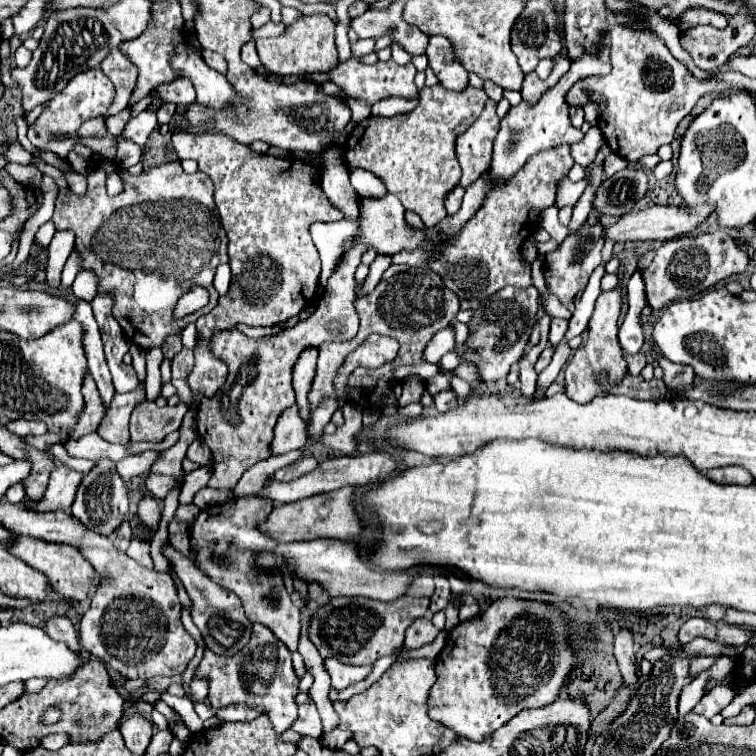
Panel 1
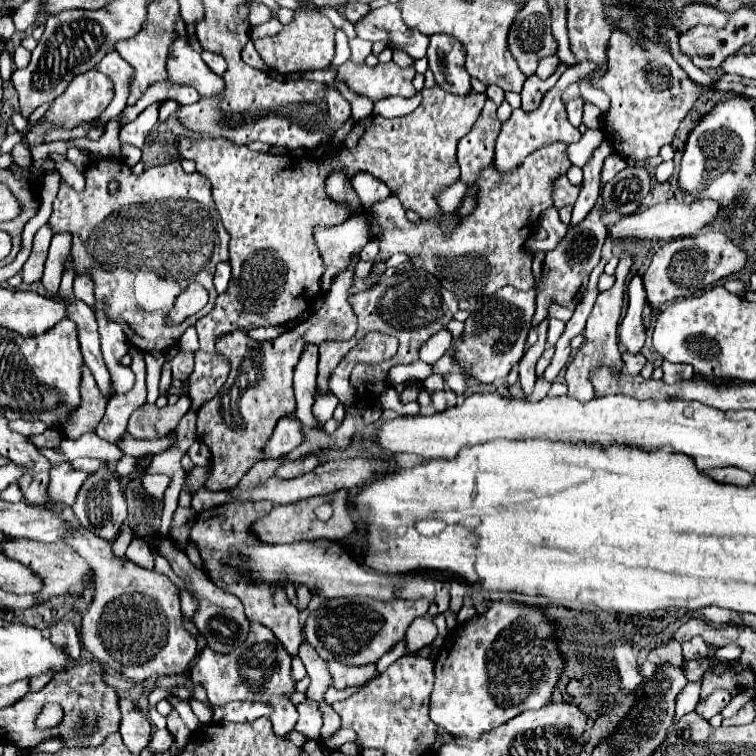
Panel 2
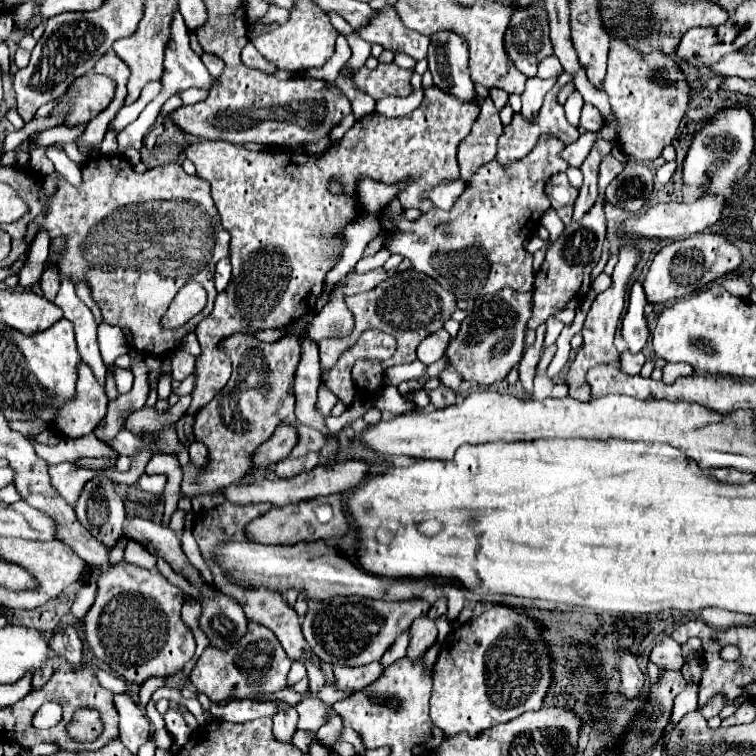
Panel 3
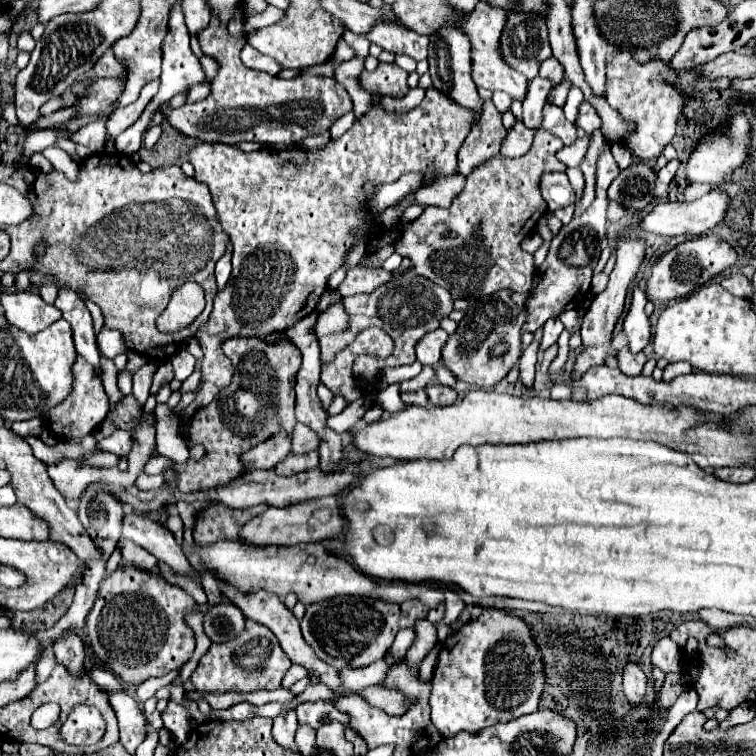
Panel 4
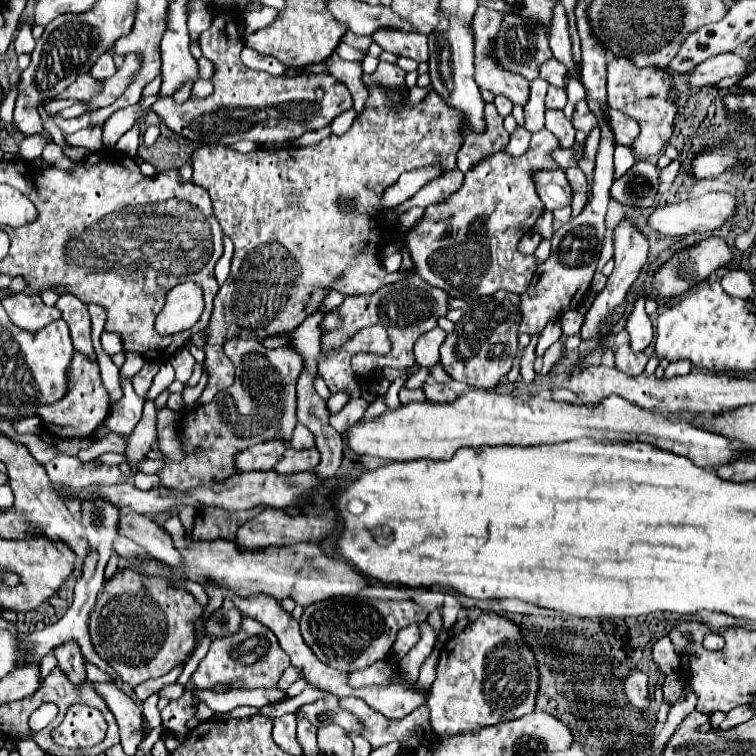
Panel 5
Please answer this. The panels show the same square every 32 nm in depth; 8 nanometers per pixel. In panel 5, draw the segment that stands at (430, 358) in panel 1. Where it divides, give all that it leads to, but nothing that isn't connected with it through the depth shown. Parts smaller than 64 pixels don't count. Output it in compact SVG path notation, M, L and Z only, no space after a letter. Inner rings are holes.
M436 327L422 334L414 344L414 356L420 366L434 366L440 360L440 346L446 339L447 333Z

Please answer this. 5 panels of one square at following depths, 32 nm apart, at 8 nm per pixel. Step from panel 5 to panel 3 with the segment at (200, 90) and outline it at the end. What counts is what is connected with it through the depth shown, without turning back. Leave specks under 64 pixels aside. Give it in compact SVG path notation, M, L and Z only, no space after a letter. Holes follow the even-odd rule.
M188 88L188 90L178 92L176 96L182 100L182 104L196 104L196 102L200 102L204 98L204 92L200 92L198 88Z

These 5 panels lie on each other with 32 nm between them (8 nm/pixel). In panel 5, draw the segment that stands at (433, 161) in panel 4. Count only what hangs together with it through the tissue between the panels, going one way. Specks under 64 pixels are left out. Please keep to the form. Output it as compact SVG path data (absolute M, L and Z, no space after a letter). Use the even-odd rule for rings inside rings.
M374 84L369 89L366 110L356 116L352 128L342 136L330 136L318 146L280 150L260 148L242 154L234 148L214 144L200 146L192 152L192 180L210 192L214 214L224 234L234 242L230 276L216 294L210 322L204 328L208 336L204 344L204 372L208 374L208 384L196 402L198 406L208 404L222 388L228 388L234 380L232 362L222 350L226 340L264 340L268 336L290 334L306 316L318 310L320 302L332 288L346 296L372 294L380 286L404 278L386 272L378 262L378 248L386 222L376 214L376 198L382 194L384 186L394 184L398 176L408 170L418 170L432 164L444 166L446 172L454 170L456 152L460 150L466 134L466 116L458 112L458 108L452 108L438 92L430 90L418 106L410 107L403 103L408 90L406 87L402 92L394 92ZM338 274L342 274L342 278L334 286L334 278Z

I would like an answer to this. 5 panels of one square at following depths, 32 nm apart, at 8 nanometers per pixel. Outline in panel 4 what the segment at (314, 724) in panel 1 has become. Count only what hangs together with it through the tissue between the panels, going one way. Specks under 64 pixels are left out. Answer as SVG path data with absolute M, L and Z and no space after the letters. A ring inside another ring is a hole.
M322 700L302 702L296 706L296 712L298 712L298 722L314 730L318 730L322 724L332 722L332 720L340 720L344 726L348 726L348 716L338 712L332 702L322 702Z

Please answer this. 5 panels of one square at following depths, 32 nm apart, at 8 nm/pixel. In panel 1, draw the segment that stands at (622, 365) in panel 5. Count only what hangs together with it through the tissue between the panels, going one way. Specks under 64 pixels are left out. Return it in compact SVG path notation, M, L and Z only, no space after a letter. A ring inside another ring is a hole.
M638 352L638 354L626 354L624 356L626 358L626 362L628 362L628 374L632 374L632 376L640 376L640 372L642 372L642 368L648 364L646 362L646 356L642 354L642 352Z

